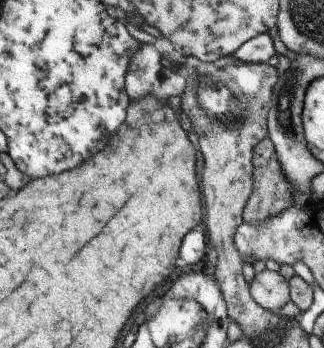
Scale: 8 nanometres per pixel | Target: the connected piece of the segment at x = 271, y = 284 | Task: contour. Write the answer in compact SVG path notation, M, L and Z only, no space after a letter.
M265 269L256 273L247 284L253 300L272 313L290 300L287 281L278 271Z

